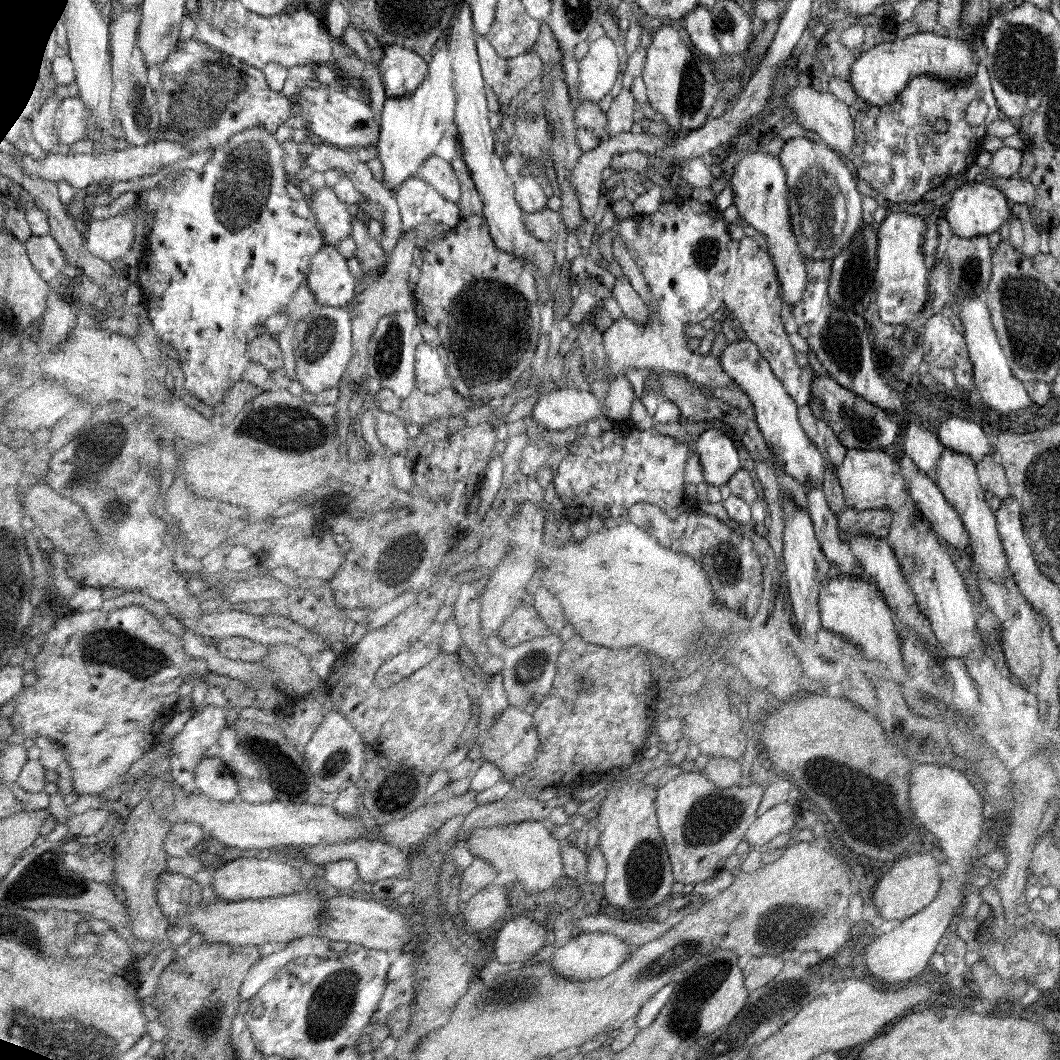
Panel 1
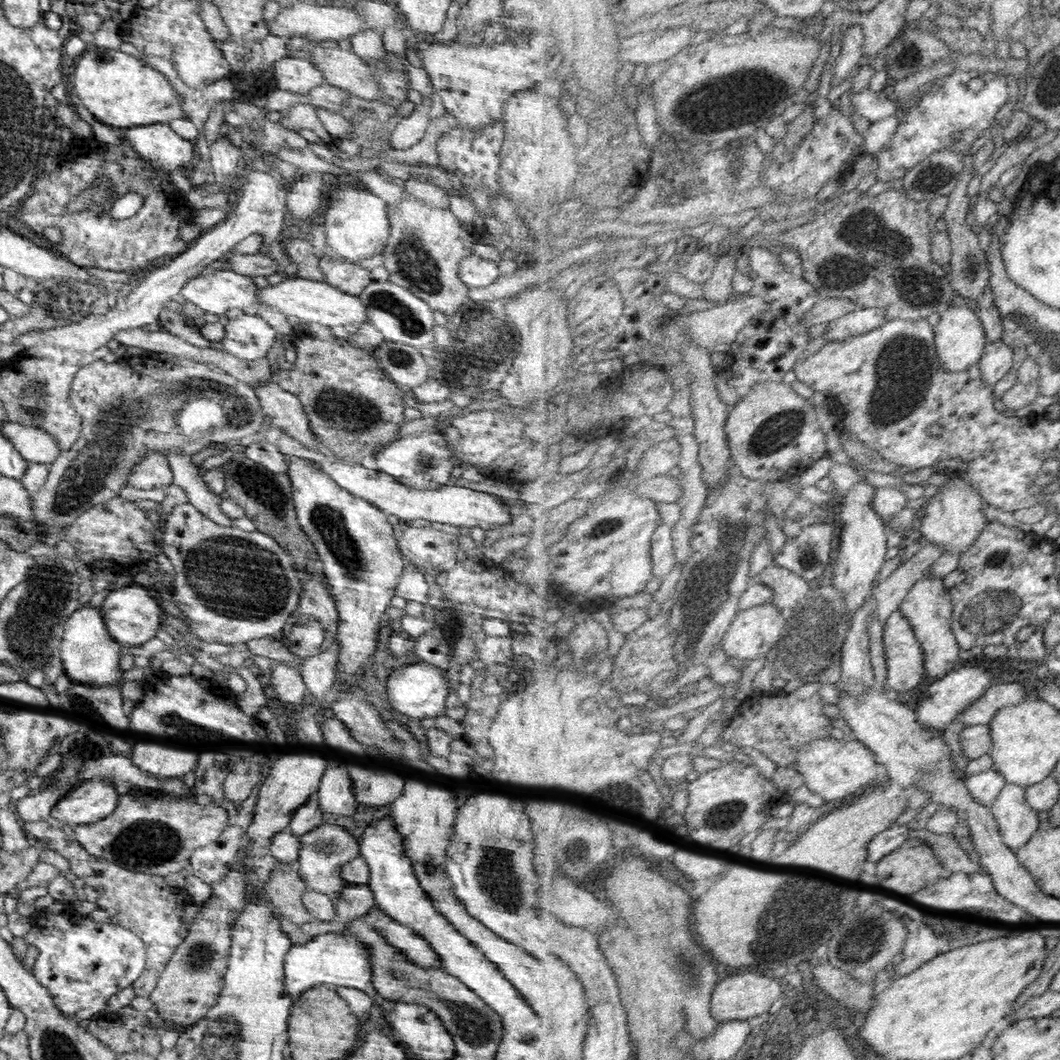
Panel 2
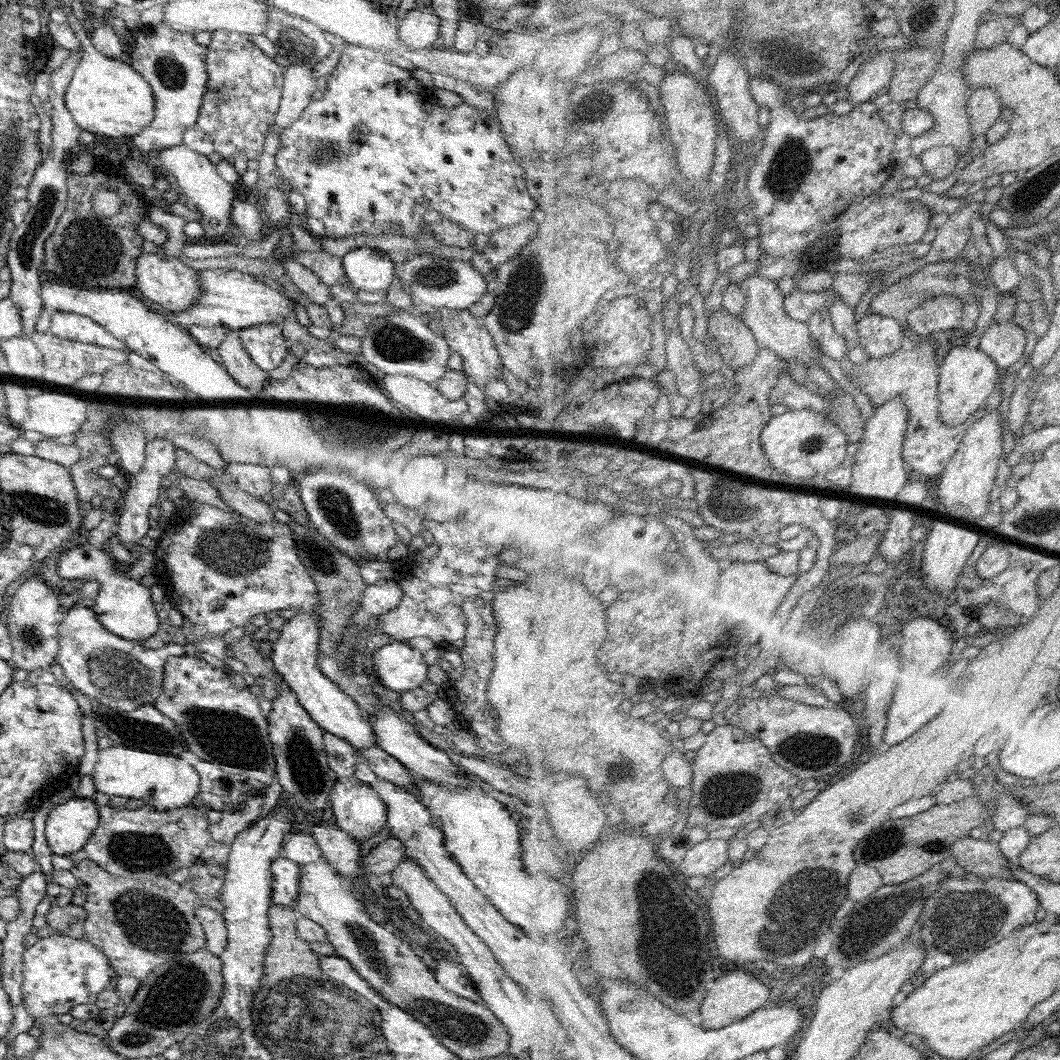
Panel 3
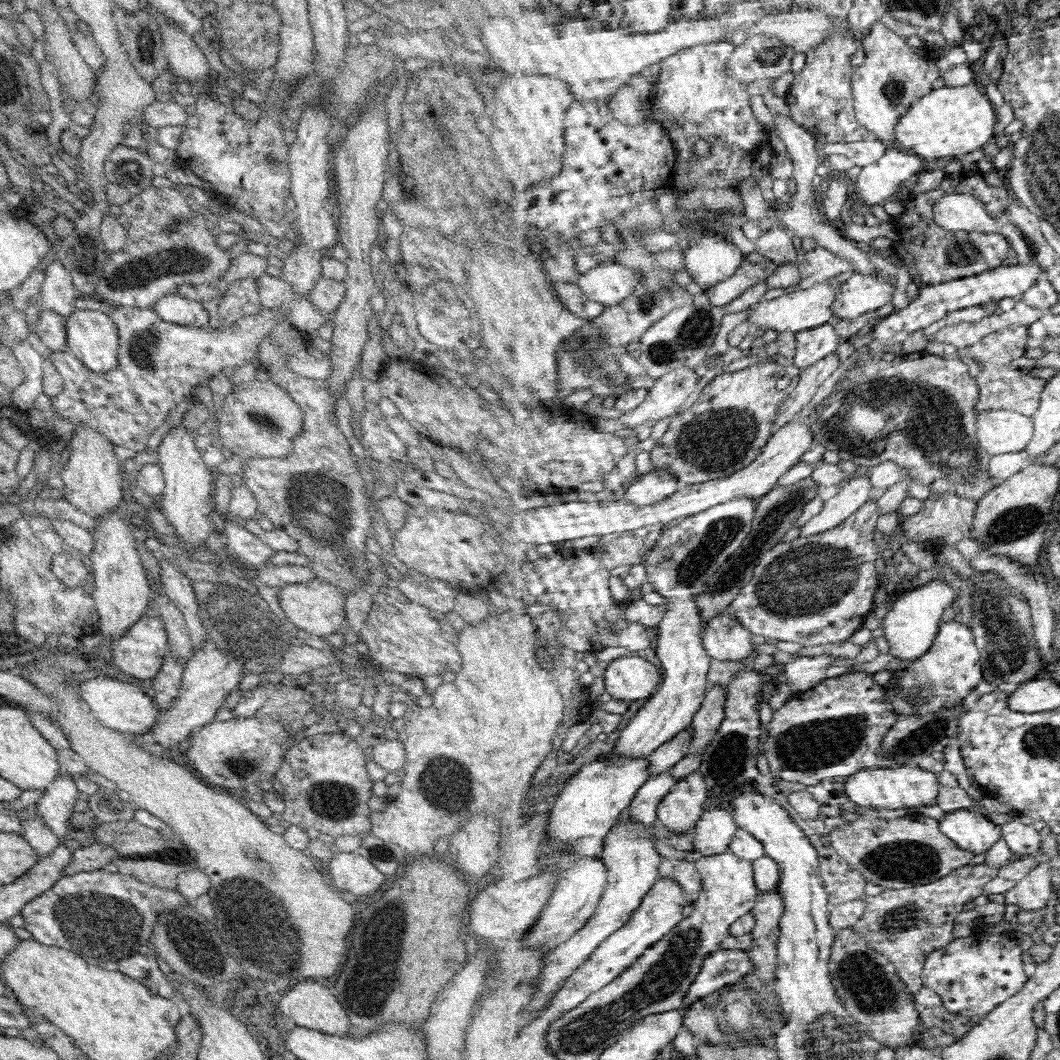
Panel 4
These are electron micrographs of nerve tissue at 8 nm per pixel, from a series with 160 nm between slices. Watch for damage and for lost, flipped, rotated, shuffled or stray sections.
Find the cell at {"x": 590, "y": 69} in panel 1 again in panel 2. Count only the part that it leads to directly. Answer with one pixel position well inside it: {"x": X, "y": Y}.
{"x": 34, "y": 447}

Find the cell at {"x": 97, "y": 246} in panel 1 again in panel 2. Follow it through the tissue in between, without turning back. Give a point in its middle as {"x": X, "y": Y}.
{"x": 422, "y": 3}

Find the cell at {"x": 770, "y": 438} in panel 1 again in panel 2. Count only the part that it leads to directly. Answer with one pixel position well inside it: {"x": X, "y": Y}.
{"x": 314, "y": 602}

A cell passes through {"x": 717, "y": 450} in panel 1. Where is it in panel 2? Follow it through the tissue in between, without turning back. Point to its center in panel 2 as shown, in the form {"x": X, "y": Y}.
{"x": 419, "y": 690}

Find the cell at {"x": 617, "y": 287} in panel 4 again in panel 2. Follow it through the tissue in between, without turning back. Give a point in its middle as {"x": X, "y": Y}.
{"x": 473, "y": 272}

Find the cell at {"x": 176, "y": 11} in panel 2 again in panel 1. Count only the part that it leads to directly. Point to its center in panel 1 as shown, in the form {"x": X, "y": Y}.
{"x": 223, "y": 20}

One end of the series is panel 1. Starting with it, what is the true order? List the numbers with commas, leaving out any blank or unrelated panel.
1, 3, 4, 2

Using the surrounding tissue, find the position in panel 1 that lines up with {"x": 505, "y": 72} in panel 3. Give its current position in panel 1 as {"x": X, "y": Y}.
{"x": 102, "y": 342}

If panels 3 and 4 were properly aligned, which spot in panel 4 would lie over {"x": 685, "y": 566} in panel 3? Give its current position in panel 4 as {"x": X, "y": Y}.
{"x": 386, "y": 568}

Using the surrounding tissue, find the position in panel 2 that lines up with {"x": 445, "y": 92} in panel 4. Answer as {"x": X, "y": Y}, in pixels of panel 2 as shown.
{"x": 611, "y": 99}

